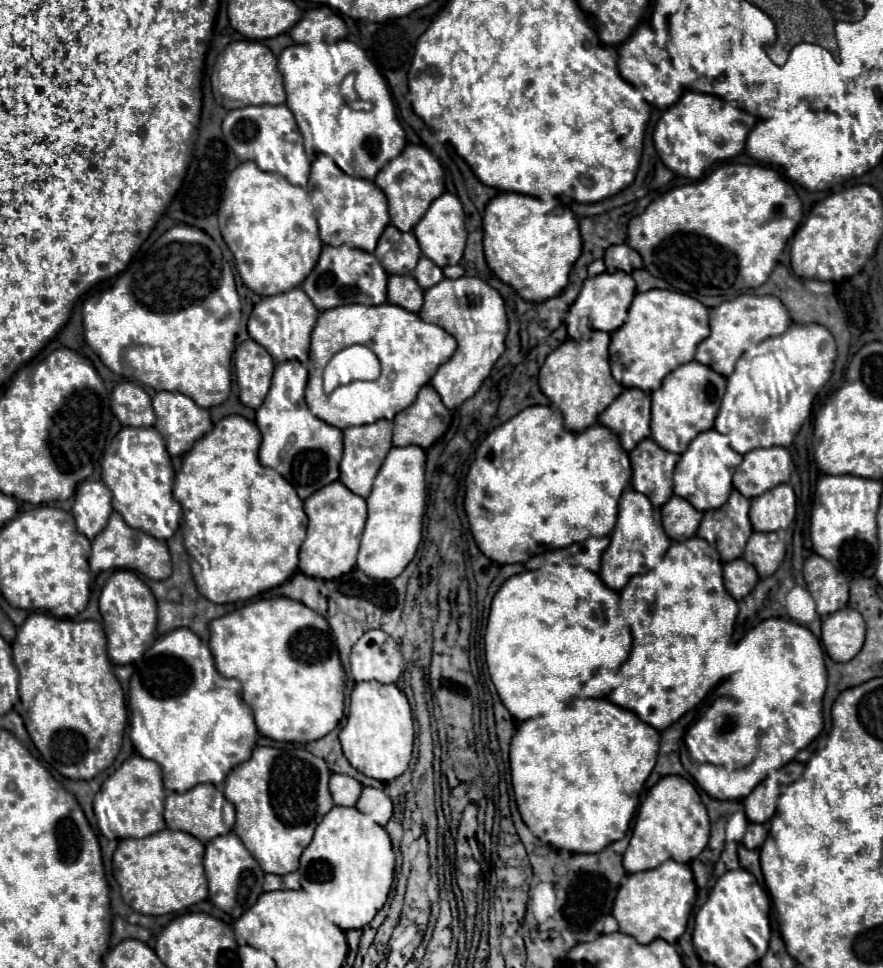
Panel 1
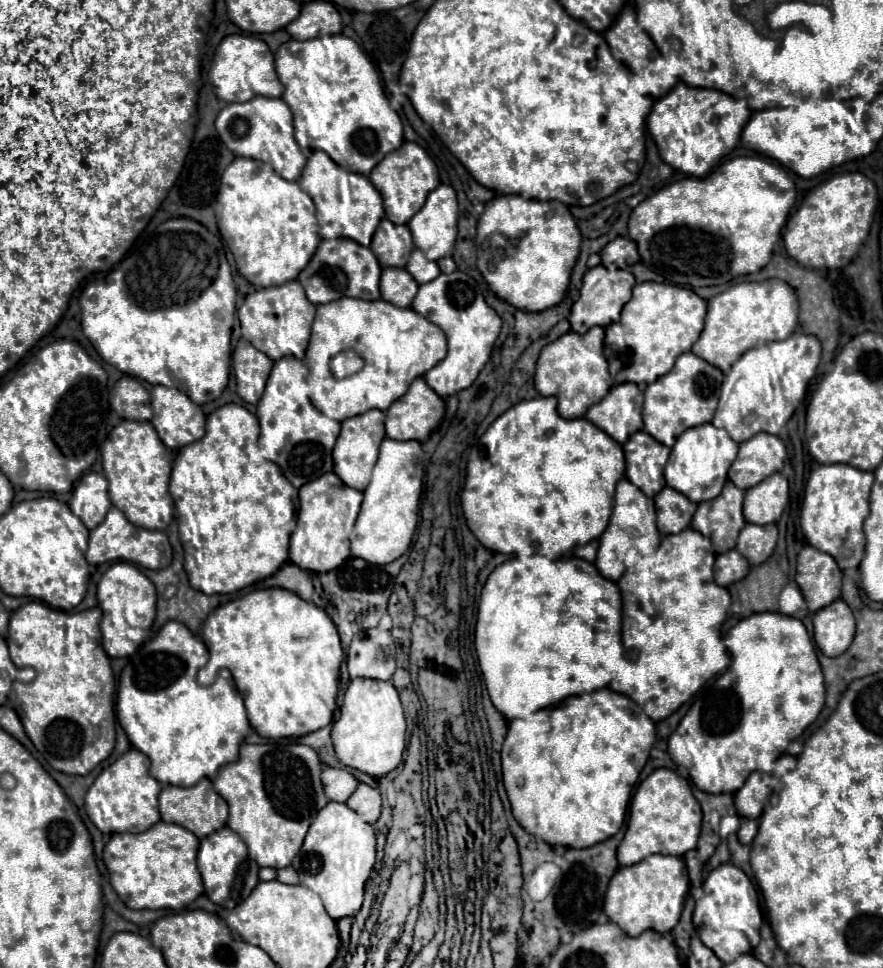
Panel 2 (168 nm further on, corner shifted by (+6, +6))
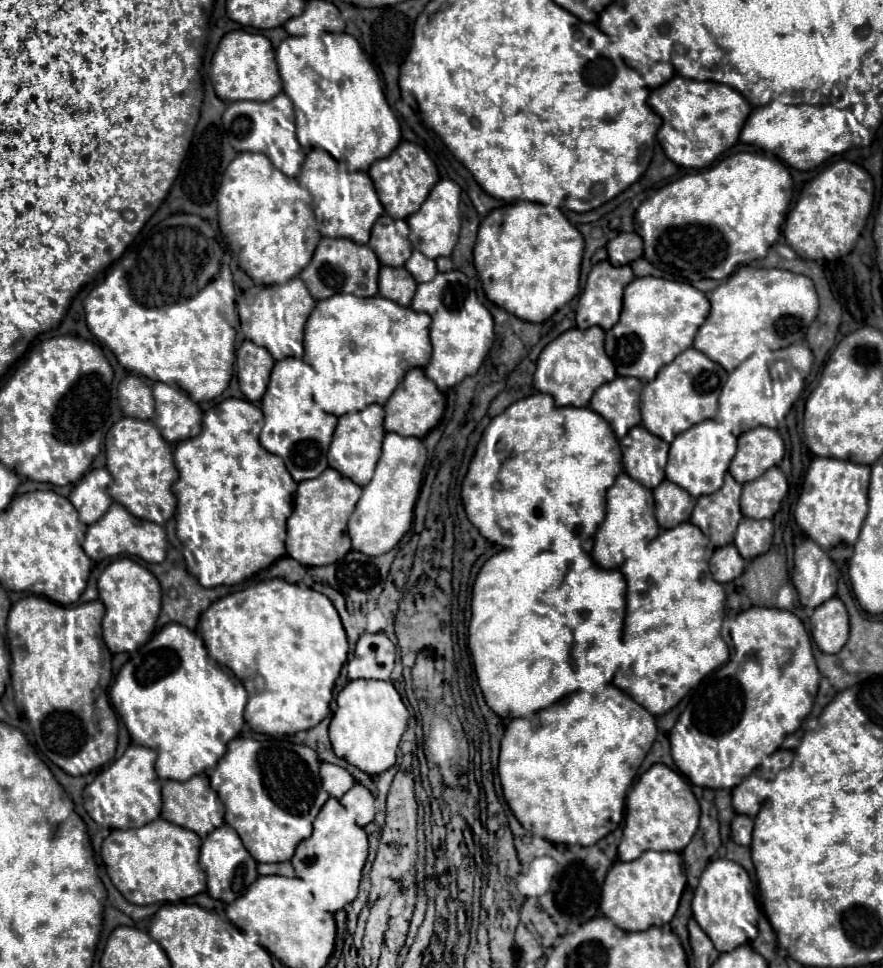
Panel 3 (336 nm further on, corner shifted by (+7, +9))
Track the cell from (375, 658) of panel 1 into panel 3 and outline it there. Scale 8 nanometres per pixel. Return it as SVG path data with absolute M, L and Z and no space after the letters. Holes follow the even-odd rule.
M365 633L357 641L355 657L347 663L349 680L383 679L387 681L395 663L395 645L385 633Z

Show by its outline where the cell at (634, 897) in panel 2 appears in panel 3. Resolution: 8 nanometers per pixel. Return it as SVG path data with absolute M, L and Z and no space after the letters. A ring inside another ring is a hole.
M645 851L635 861L613 863L601 889L601 911L625 931L645 931L651 925L661 927L673 919L685 883L687 879L679 853Z

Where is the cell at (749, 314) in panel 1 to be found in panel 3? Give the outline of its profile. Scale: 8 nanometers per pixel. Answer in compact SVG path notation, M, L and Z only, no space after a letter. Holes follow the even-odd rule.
M749 265L741 267L711 291L709 301L711 313L697 331L693 347L719 363L727 373L753 355L761 345L775 351L793 343L803 343L819 309L817 291L809 277L785 269L757 269Z

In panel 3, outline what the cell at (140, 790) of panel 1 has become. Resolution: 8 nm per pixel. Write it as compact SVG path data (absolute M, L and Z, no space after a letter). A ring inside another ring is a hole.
M131 745L123 757L107 765L91 785L85 787L85 811L89 817L109 829L127 829L127 827L139 827L159 817L161 813L161 785L157 787L159 777L155 775L155 751Z

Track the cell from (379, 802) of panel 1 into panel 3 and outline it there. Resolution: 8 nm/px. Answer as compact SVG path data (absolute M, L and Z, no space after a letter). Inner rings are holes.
M355 783L355 785L339 799L339 803L341 803L347 811L351 811L351 813L355 815L355 823L357 823L359 827L369 825L369 823L373 821L373 817L375 817L375 799L373 799L371 791L365 789L365 787L359 785L359 783Z

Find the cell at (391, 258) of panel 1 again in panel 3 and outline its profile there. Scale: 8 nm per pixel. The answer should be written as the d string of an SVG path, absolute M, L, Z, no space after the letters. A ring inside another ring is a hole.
M381 215L371 231L369 247L375 251L381 265L403 267L411 257L410 229L406 220L391 219L389 215Z

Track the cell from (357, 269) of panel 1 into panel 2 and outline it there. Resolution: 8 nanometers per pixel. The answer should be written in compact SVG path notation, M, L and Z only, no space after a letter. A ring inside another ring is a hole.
M336 238L336 240L320 242L316 254L308 262L308 266L300 272L298 282L304 286L306 296L312 304L332 302L342 296L376 300L376 298L380 298L380 290L378 290L380 272L382 272L382 268L370 248L364 248L348 238Z

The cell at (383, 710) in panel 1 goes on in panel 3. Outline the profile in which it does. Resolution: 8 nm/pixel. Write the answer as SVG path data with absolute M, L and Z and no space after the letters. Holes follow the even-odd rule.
M355 679L337 695L337 711L329 725L329 739L337 757L365 771L379 775L395 765L399 741L407 729L407 707L391 681Z

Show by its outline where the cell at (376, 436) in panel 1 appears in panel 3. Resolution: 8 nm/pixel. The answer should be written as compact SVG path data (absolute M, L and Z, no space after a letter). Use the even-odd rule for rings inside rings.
M369 405L363 411L357 413L347 413L339 417L337 429L333 433L333 441L327 453L329 467L345 475L357 485L367 485L371 481L371 475L375 471L375 465L381 455L381 443L385 437L383 429L383 407L381 405Z

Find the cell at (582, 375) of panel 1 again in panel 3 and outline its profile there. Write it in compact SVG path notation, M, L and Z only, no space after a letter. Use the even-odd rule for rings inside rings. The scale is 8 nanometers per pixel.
M589 327L585 331L581 329L569 329L565 333L561 333L555 341L551 341L539 355L537 361L537 371L533 375L533 387L541 393L549 393L555 397L555 401L559 405L573 405L573 407L587 407L591 401L591 395L603 385L609 383L611 379L617 377L615 373L615 365L611 363L611 359L605 353L605 333L601 327Z

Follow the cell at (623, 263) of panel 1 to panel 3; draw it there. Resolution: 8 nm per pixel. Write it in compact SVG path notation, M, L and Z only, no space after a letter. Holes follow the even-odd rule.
M619 233L607 243L607 253L611 265L627 265L643 257L643 239L637 233Z

